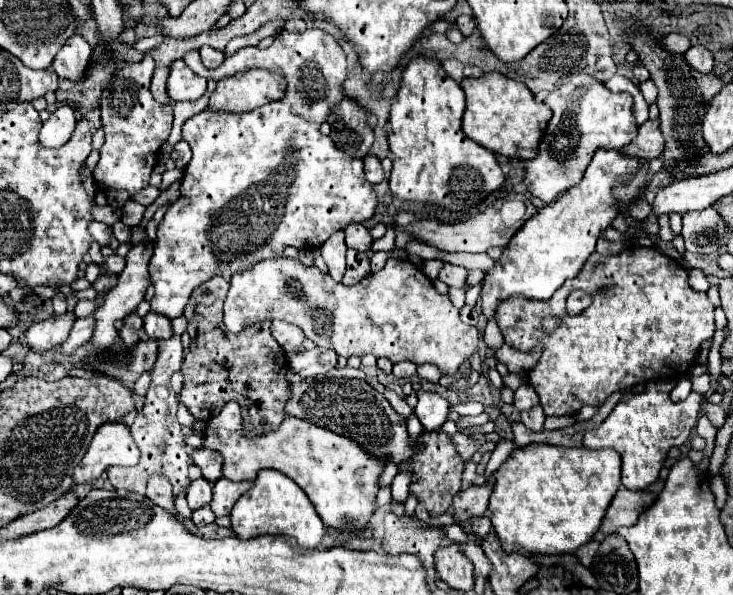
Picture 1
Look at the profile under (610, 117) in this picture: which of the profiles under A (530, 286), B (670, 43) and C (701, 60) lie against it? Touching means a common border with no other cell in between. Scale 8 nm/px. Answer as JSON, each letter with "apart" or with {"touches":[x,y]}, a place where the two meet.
{"A":{"touches":[584,171]},"B":"apart","C":"apart"}

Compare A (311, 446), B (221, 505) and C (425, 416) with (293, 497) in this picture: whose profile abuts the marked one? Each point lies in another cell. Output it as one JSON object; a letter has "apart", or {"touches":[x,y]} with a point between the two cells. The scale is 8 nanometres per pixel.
{"A":{"touches":[299,487]},"B":{"touches":[240,497]},"C":"apart"}

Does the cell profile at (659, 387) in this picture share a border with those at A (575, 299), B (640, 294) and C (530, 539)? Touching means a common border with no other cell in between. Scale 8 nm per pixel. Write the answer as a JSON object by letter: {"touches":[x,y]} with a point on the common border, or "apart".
{"A":"apart","B":{"touches":[661,379]},"C":{"touches":[613,449]}}

